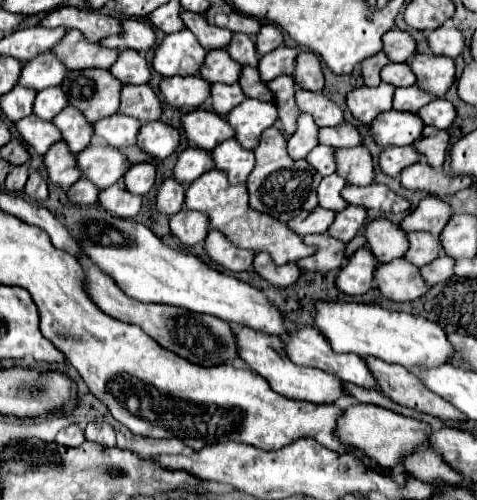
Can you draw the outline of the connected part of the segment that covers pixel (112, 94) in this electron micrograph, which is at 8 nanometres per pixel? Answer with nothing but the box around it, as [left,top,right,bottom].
[62,68,122,124]

